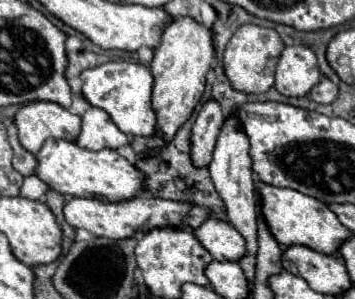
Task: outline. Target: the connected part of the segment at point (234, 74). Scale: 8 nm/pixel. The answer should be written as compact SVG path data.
M255 24L241 26L229 40L225 54L223 54L223 68L225 68L225 74L231 82L231 86L245 94L265 94L273 86L275 66L277 66L277 60L279 60L279 54L283 48L285 48L285 44L281 42L281 38L275 30L261 28Z

